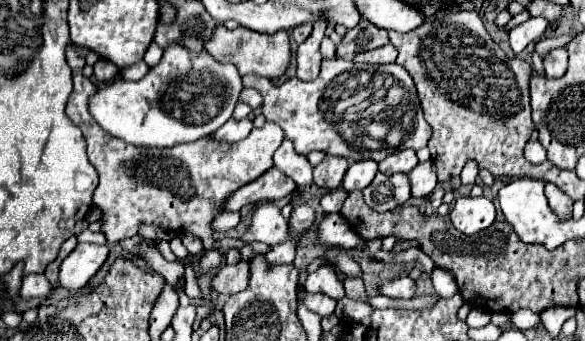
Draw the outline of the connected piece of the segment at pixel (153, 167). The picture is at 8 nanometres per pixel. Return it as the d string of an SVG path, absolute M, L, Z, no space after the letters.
M71 45L67 47L67 61L73 69L73 93L67 101L67 117L73 125L77 125L85 137L87 143L87 157L95 169L99 169L99 187L95 189L93 201L103 211L103 233L109 243L117 243L129 237L135 237L139 223L151 223L157 227L163 227L173 233L191 233L203 241L203 245L215 245L213 239L213 219L221 215L227 197L231 197L239 187L245 183L257 179L263 175L269 167L273 167L273 153L283 143L283 131L275 123L265 123L261 129L253 129L243 141L227 143L227 141L211 141L209 137L199 139L195 143L183 143L171 149L139 149L127 143L121 143L121 139L111 137L95 119L91 119L89 113L89 99L97 93L97 85L83 77L81 69L85 65L85 59L79 57Z

